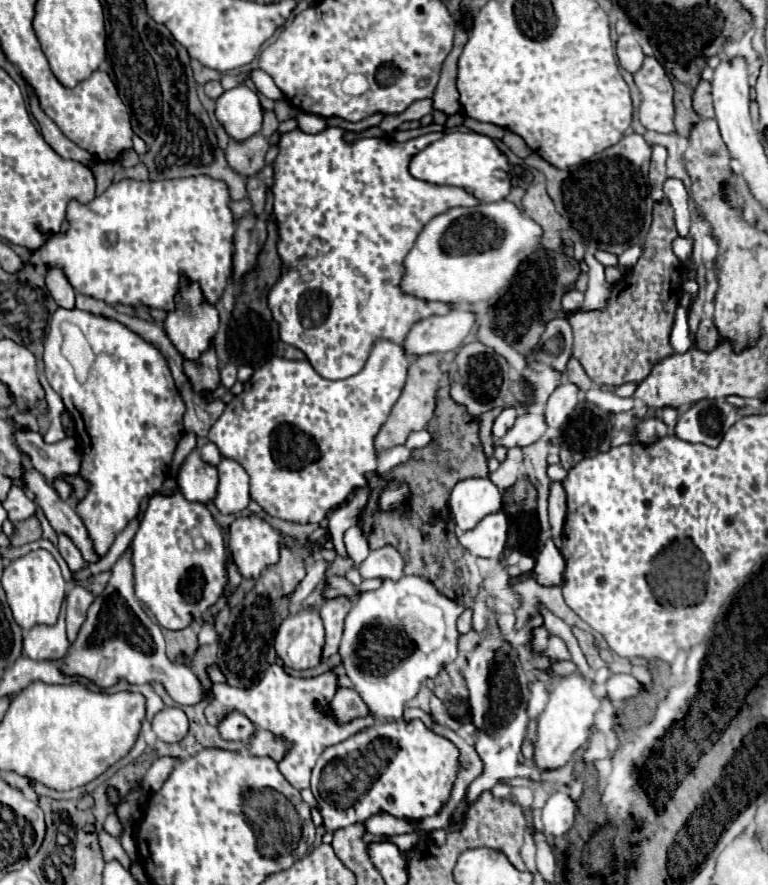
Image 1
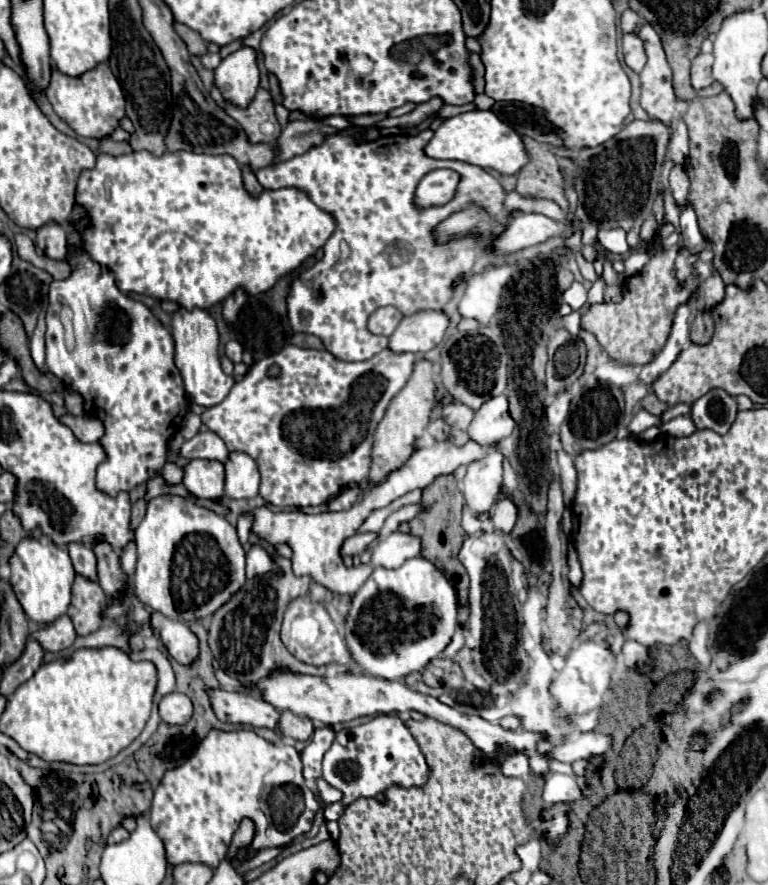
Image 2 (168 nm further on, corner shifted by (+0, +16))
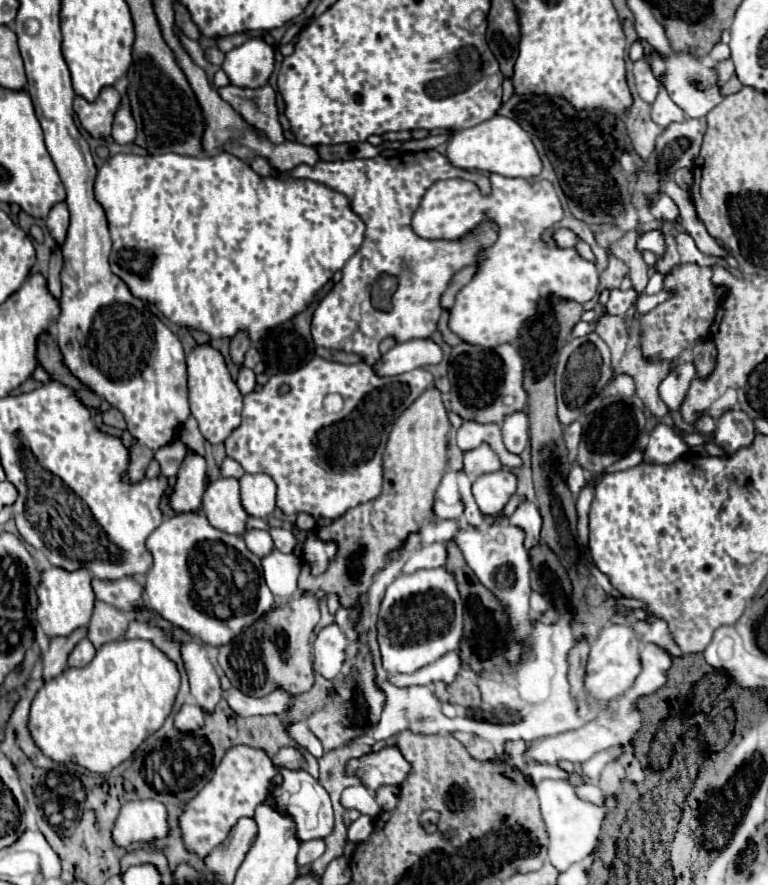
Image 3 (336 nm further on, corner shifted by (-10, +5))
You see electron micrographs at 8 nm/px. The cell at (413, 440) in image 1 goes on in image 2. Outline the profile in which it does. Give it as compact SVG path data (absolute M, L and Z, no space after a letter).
M433 420L433 422L427 426L427 432L429 432L433 438L437 438L437 440L447 438L447 424L445 424L445 420Z

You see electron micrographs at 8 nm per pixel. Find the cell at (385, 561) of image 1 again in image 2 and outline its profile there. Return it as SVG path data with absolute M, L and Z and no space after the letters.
M393 532L373 546L371 564L383 568L399 568L405 560L421 554L421 538L405 532Z

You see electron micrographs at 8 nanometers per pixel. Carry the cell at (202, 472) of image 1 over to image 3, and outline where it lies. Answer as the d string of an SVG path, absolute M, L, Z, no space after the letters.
M233 477L211 481L203 493L203 511L209 523L227 533L245 533L247 513L239 501L239 483Z

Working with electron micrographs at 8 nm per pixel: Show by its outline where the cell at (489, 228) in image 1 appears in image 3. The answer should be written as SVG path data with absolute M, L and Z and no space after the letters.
M557 229L553 233L553 239L559 247L573 247L577 243L577 235L571 229Z

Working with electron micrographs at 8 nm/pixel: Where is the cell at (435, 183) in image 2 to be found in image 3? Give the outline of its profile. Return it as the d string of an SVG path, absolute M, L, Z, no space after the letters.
M497 173L490 175L490 183L493 191L487 197L481 195L475 183L465 179L447 179L433 183L423 195L411 223L413 231L425 239L457 239L467 235L477 223L485 219L493 219L495 223L499 223L497 243L491 249L483 251L483 255L479 257L479 273L471 279L469 285L465 285L457 293L457 303L453 305L449 319L449 329L453 333L479 347L497 347L501 343L513 343L519 337L519 329L523 327L525 319L529 319L535 313L535 305L541 297L557 295L585 303L599 293L599 273L591 261L585 261L575 249L549 247L541 241L541 233L557 221L561 221L563 217L563 207L553 185L549 181L537 181L529 185L525 179L509 179Z

